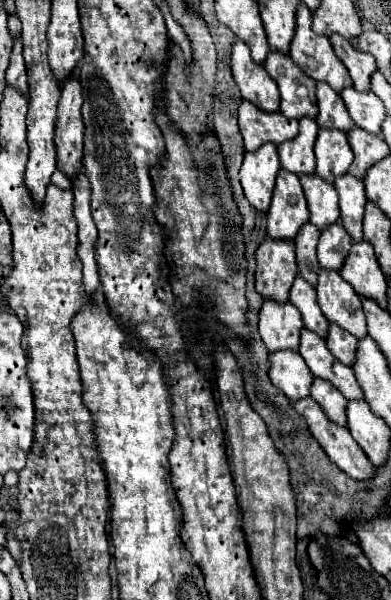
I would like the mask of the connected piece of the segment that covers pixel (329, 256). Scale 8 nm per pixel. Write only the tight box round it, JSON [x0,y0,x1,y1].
[317,222,351,270]

